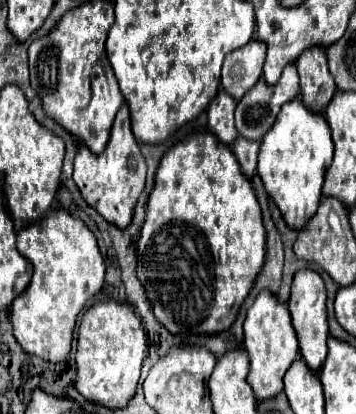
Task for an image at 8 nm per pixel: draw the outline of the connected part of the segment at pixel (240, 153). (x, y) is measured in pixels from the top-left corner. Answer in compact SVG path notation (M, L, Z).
M238 137L234 141L234 155L242 167L242 173L246 177L252 177L254 171L256 171L256 157L258 157L258 149L260 149L260 143L258 141L250 141L250 139L244 139L244 137Z

